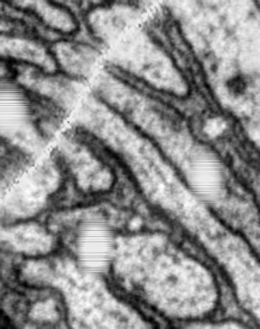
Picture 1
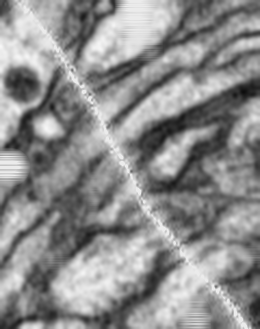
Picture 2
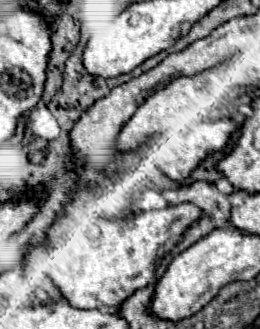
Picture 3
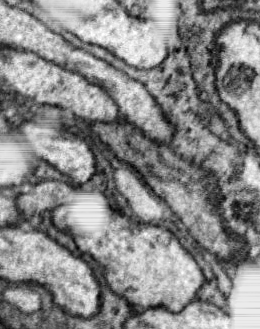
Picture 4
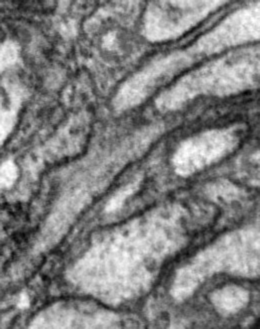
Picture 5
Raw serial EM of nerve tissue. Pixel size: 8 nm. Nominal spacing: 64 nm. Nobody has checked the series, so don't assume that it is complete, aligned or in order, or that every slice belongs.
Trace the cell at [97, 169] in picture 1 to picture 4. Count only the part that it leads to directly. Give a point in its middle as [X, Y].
[67, 153]

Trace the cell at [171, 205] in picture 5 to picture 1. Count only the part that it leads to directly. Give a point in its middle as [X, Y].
[150, 266]

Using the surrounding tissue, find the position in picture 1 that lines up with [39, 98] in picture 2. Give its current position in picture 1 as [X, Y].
[220, 97]

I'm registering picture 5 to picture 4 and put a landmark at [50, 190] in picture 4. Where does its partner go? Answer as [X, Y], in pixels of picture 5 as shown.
[209, 190]

